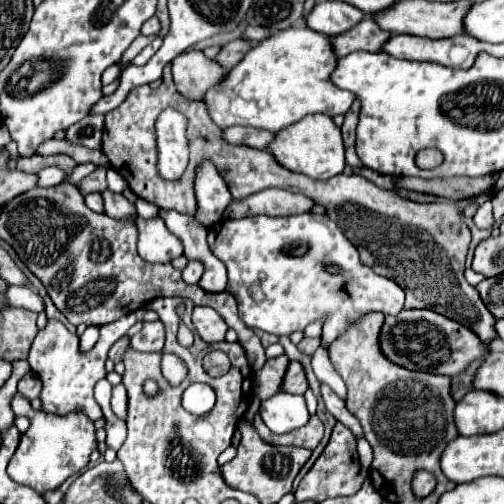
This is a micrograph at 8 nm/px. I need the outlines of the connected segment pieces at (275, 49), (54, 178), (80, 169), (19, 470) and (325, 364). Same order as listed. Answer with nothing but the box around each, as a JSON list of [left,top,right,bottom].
[[206,28,356,132],[38,166,64,186],[66,164,96,184],[8,394,98,494],[311,345,347,401]]

